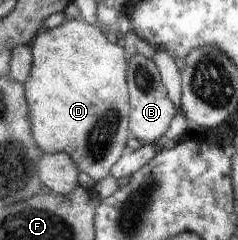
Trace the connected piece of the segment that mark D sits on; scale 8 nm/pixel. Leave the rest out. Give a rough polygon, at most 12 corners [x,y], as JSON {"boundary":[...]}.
{"boundary":[[81,18],[32,43],[34,140],[95,182],[127,151],[130,57]]}

